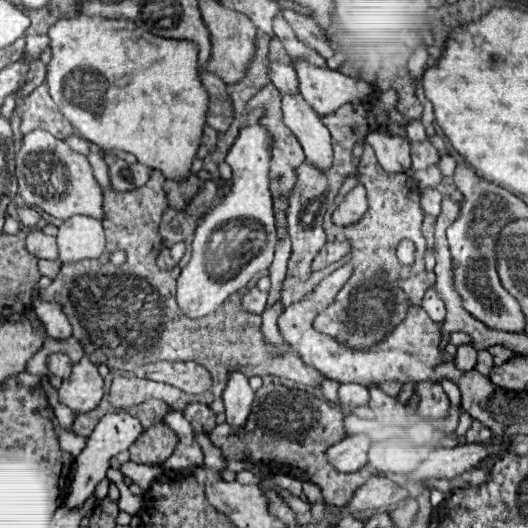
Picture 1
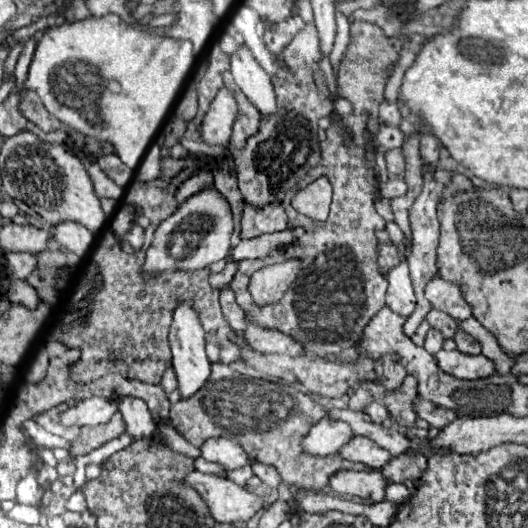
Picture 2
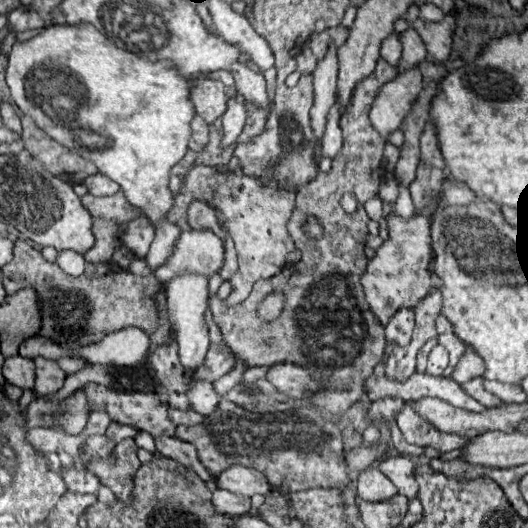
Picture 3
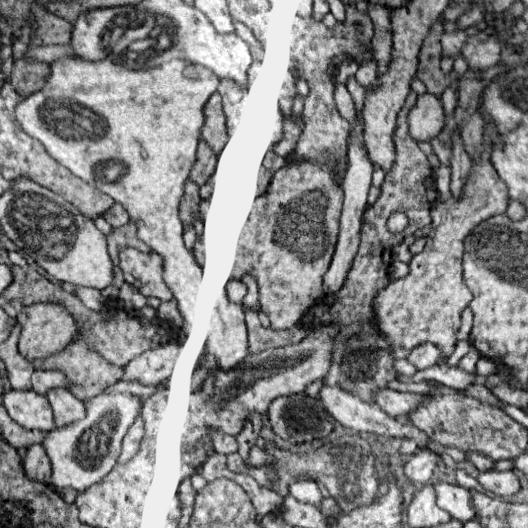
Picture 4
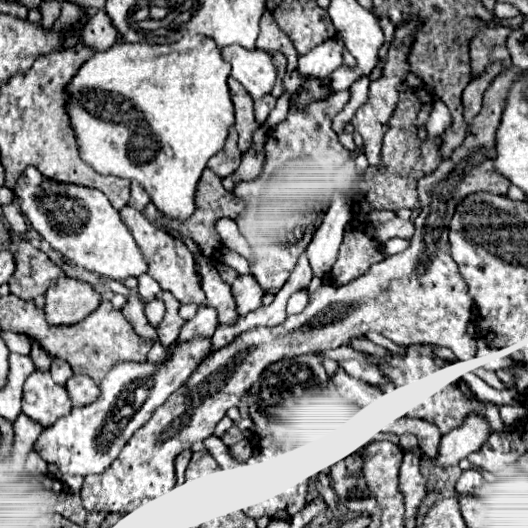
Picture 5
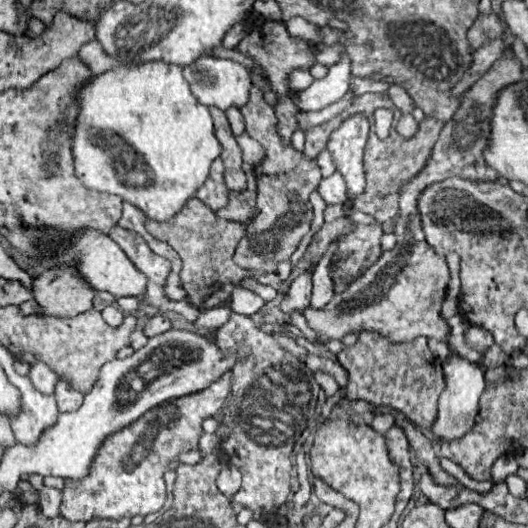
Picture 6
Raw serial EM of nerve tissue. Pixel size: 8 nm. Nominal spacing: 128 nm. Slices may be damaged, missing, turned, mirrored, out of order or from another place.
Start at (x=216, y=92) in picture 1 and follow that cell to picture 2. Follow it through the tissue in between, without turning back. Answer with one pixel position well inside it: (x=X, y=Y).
(x=186, y=108)

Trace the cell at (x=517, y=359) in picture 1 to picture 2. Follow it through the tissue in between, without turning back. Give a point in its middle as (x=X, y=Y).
(x=464, y=367)

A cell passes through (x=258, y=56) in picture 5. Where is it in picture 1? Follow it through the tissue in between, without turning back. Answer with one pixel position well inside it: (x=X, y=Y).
(x=235, y=241)

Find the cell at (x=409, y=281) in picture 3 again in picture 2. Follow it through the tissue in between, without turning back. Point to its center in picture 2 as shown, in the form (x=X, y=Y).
(x=390, y=255)

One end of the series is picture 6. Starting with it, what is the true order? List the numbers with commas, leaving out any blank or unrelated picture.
6, 5, 4, 3, 2, 1

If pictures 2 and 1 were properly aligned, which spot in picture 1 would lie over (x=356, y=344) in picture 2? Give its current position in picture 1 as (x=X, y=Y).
(x=393, y=358)

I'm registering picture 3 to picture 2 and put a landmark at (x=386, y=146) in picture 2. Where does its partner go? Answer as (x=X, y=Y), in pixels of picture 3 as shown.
(x=380, y=170)

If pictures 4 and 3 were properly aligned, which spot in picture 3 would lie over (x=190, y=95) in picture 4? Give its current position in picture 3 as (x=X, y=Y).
(x=193, y=87)

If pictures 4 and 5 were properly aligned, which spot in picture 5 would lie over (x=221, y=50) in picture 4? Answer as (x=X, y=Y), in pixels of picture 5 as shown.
(x=233, y=25)

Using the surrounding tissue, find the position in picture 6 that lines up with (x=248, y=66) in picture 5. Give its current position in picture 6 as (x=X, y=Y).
(x=218, y=86)

